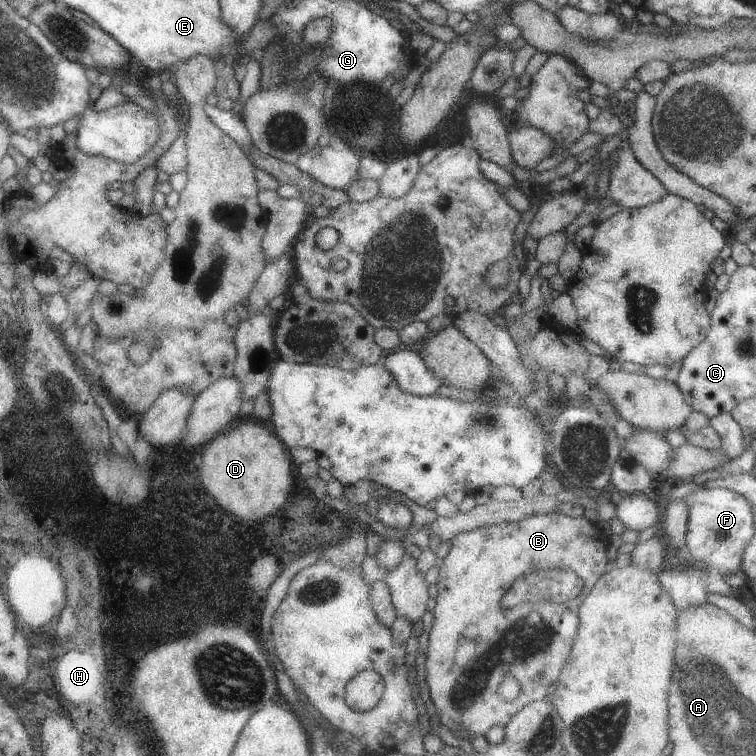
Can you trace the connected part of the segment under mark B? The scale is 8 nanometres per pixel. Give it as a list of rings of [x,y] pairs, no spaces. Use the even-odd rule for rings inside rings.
[[[546,513],[543,515],[534,515],[526,517],[524,520],[513,522],[513,523],[502,523],[492,526],[485,526],[480,529],[474,529],[473,531],[463,532],[454,535],[454,538],[450,539],[452,546],[448,552],[448,555],[443,558],[442,566],[439,567],[439,577],[436,583],[438,588],[438,596],[436,599],[436,605],[433,610],[434,622],[432,622],[432,628],[429,632],[428,648],[425,650],[426,661],[426,684],[428,684],[428,690],[430,692],[430,698],[432,704],[434,704],[435,712],[442,725],[448,726],[453,732],[458,727],[463,727],[466,732],[466,737],[471,739],[473,736],[485,736],[485,734],[494,726],[500,725],[505,726],[512,720],[512,717],[524,708],[528,703],[544,699],[548,694],[548,686],[556,683],[560,674],[560,668],[562,664],[566,662],[566,658],[569,657],[576,631],[579,627],[578,612],[580,605],[584,602],[588,593],[592,590],[596,581],[602,576],[610,566],[608,566],[606,558],[606,549],[608,546],[608,538],[604,536],[604,531],[592,524],[586,517],[569,517],[562,513]],[[547,569],[562,569],[566,572],[572,571],[578,578],[582,579],[583,589],[581,593],[572,600],[566,601],[565,603],[544,603],[546,606],[542,606],[543,603],[537,603],[538,606],[524,606],[524,604],[518,604],[518,606],[512,606],[510,610],[504,610],[502,608],[501,600],[505,595],[505,592],[512,586],[512,583],[516,579],[520,579],[524,574],[531,574],[535,571],[544,572]],[[510,675],[514,677],[519,684],[518,696],[510,702],[503,701],[497,693],[498,687],[500,686],[501,680],[504,676]]]

